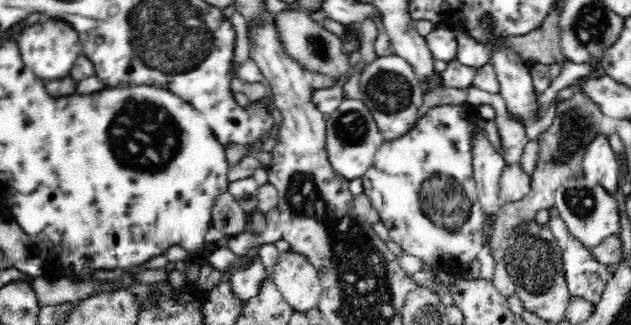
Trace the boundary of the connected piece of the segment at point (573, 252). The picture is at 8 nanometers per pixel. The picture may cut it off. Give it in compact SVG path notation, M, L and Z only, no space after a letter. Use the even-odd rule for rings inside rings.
M556 209L549 211L549 228L560 246L561 262L571 297L583 297L592 303L600 301L612 275L608 267L595 258L590 248L582 246L565 229Z

